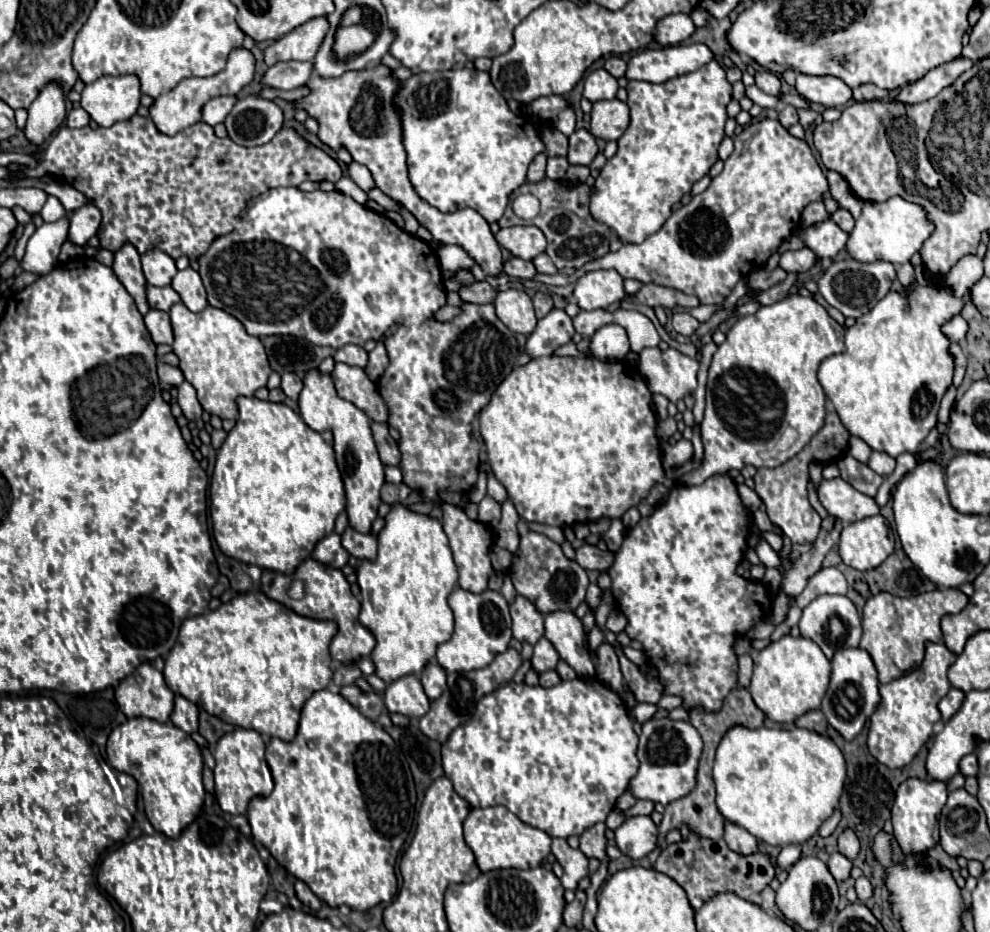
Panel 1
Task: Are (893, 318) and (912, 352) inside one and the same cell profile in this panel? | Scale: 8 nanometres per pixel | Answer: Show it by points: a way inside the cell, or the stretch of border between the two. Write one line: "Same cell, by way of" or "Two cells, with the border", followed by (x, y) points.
Same cell, by way of (913, 334)

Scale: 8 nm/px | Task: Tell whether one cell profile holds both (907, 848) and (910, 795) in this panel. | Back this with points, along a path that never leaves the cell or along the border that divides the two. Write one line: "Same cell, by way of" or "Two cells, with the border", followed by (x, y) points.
Same cell, by way of (907, 822)

